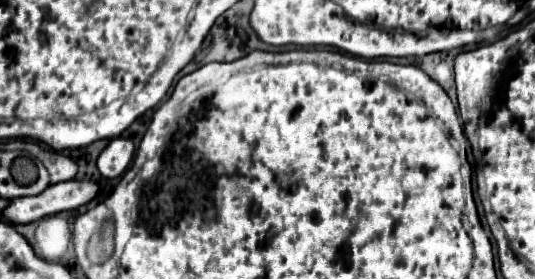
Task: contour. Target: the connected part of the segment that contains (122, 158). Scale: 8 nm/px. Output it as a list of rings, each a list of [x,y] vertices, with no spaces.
[[[116,138],[100,154],[98,168],[100,168],[102,176],[116,178],[116,176],[120,176],[128,168],[128,164],[132,162],[132,156],[134,156],[134,144],[132,144],[132,140]]]

